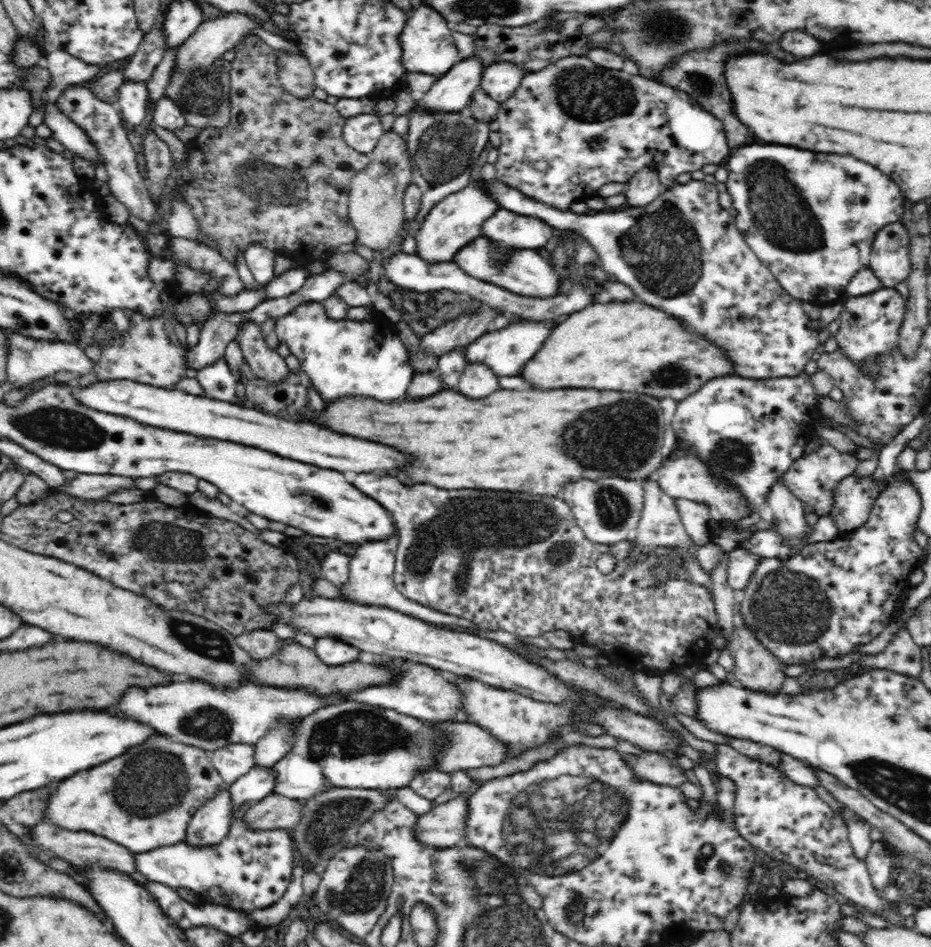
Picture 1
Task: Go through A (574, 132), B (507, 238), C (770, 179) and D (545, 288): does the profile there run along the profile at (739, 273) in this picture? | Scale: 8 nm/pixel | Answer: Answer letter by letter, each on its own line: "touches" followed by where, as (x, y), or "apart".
A: touches (531, 197)
B: touches (528, 215)
C: touches (764, 263)
D: apart

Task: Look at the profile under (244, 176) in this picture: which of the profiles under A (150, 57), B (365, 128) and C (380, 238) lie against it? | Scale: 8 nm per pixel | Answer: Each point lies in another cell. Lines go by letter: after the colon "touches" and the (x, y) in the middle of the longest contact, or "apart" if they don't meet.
A: apart
B: touches (346, 143)
C: touches (348, 198)

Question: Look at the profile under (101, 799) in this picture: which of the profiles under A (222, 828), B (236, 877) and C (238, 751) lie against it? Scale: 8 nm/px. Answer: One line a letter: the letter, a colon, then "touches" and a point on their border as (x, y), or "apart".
A: touches (199, 807)
B: touches (159, 847)
C: touches (216, 769)

